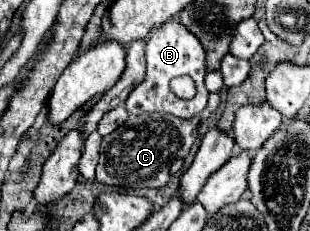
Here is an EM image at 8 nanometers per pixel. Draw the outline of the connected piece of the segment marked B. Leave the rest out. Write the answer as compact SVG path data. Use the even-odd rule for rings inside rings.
M179 16L165 22L165 26L157 26L157 30L153 30L153 34L149 34L145 58L147 58L145 80L133 88L133 92L129 94L129 98L125 102L125 108L129 114L139 116L145 112L165 112L165 114L173 114L177 118L189 120L205 110L207 98L209 98L209 92L203 84L203 78L207 74L205 50L203 50L201 42L197 38L193 38L193 34L189 34L189 30L185 30L185 26L181 26ZM175 76L191 76L195 80L197 94L191 100L181 100L173 94L173 90L169 88L169 82Z

